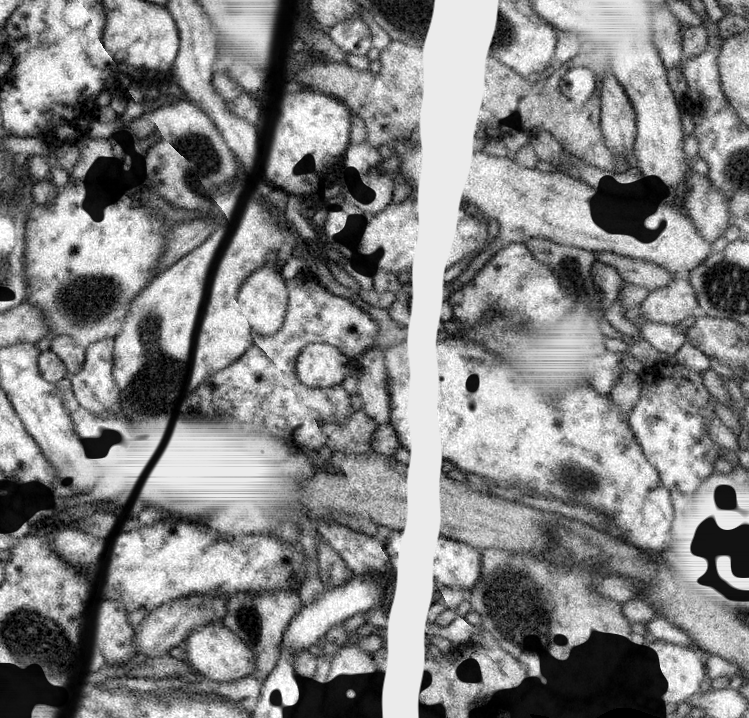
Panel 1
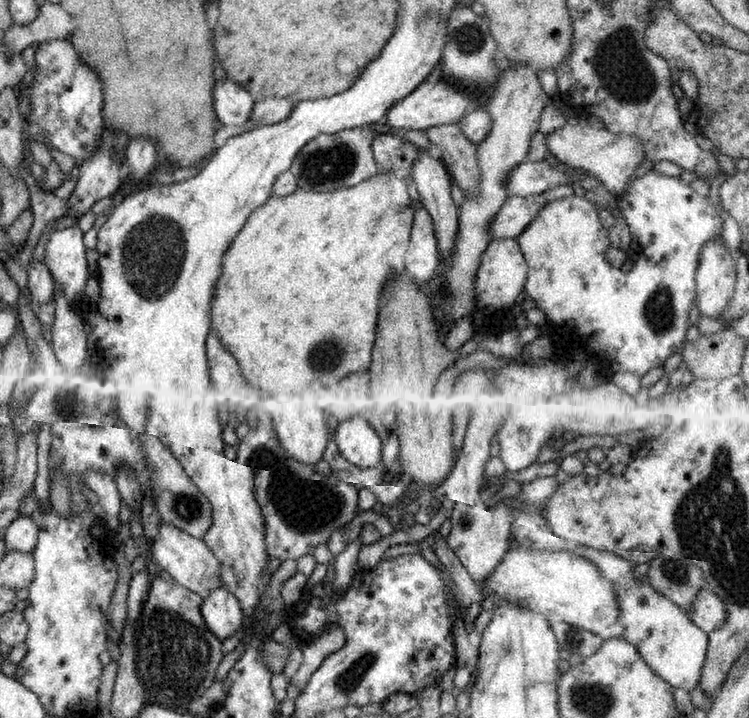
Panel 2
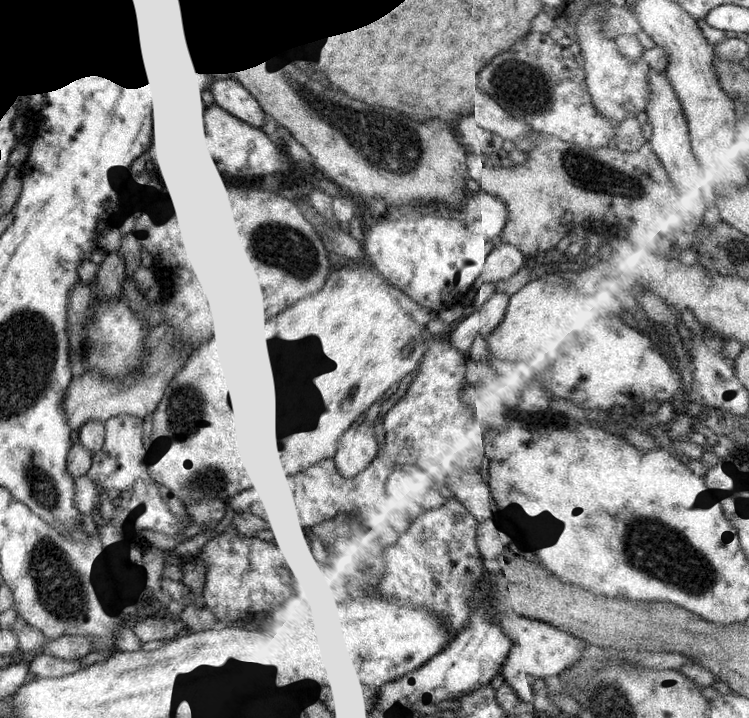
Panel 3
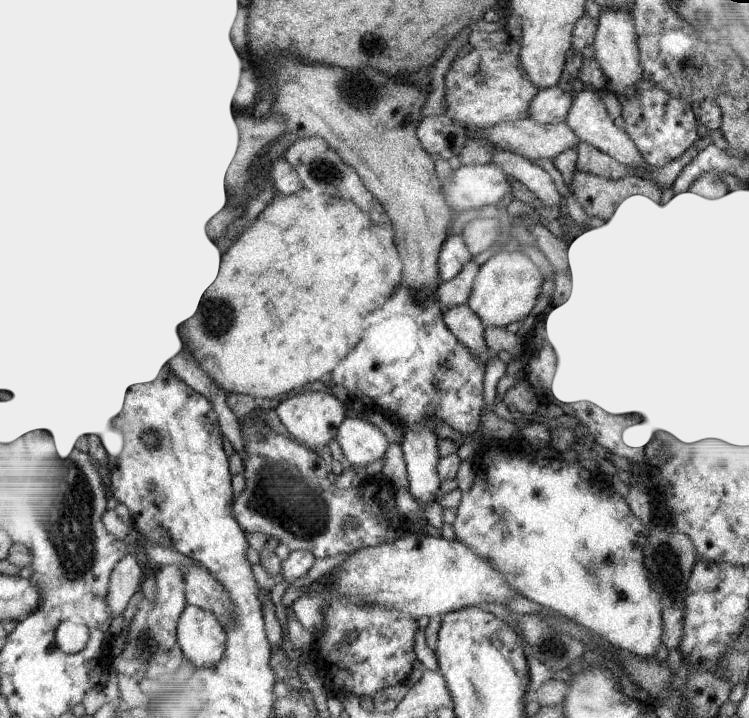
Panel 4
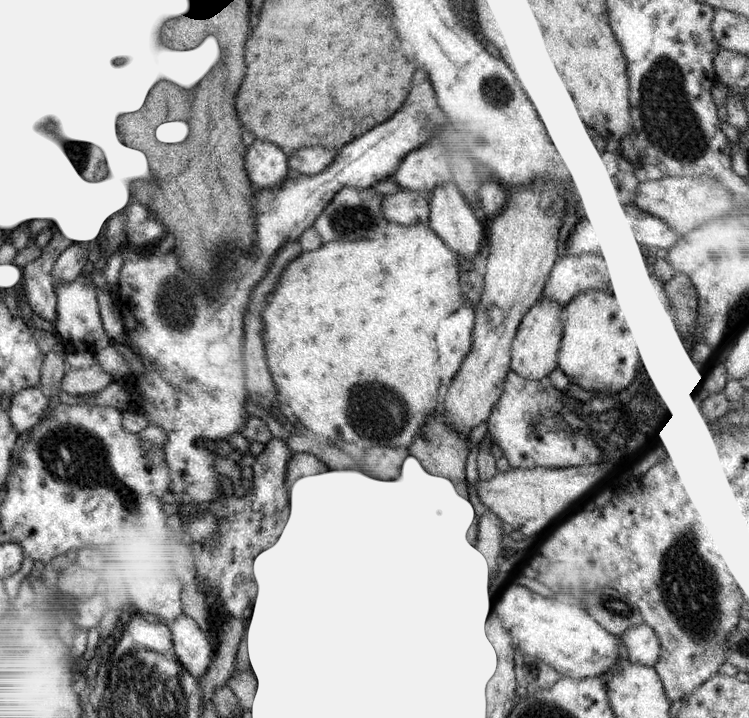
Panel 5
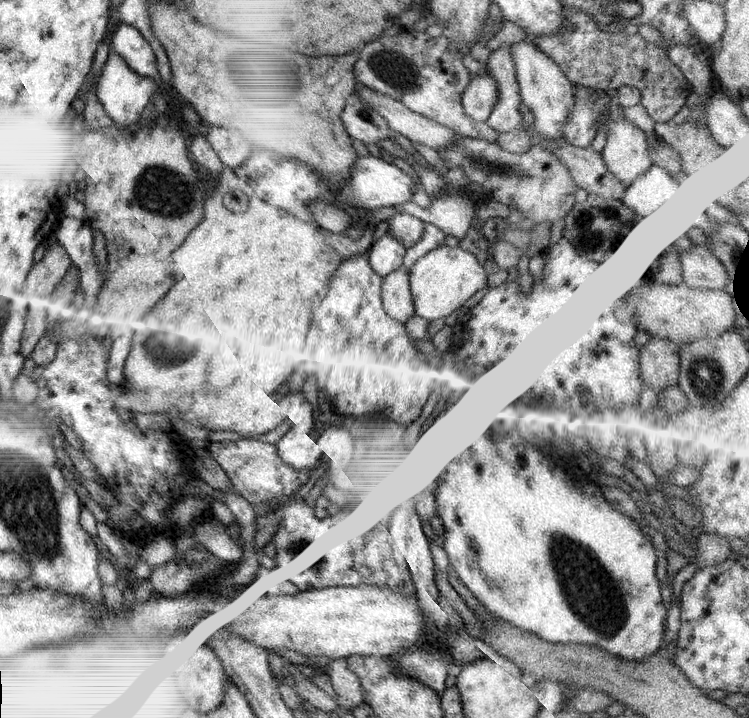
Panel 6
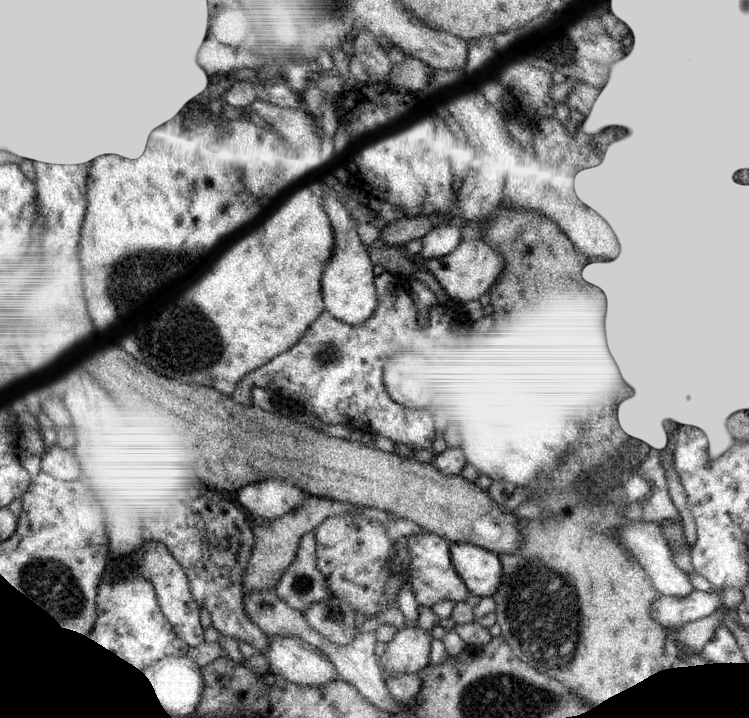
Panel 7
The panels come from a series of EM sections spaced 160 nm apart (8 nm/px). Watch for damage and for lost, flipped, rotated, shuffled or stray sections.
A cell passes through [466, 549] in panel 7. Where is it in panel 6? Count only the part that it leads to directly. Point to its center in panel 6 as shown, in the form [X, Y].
[500, 704]

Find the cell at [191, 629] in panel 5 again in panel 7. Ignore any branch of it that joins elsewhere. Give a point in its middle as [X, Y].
[288, 658]

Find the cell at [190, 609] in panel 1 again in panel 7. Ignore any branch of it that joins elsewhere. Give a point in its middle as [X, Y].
[276, 547]

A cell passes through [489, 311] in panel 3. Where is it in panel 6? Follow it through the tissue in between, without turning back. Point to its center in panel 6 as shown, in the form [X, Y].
[397, 300]

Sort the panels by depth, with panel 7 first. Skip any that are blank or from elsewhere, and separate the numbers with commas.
7, 1, 3, 6, 4, 2, 5

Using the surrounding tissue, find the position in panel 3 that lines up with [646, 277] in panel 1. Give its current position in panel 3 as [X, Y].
[728, 348]

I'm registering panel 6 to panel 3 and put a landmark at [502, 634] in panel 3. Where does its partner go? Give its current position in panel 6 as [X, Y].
[447, 645]

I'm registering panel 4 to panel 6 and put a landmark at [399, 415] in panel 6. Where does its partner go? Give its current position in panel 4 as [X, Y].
[437, 420]

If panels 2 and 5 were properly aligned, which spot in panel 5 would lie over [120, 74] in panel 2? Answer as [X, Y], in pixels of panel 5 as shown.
[144, 115]

